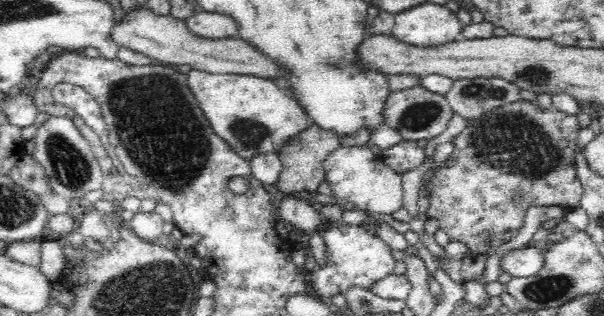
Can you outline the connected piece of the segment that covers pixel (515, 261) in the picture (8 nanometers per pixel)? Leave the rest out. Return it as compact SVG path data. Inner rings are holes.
M535 246L510 249L499 257L499 270L513 278L527 278L537 274L543 267L543 254Z

